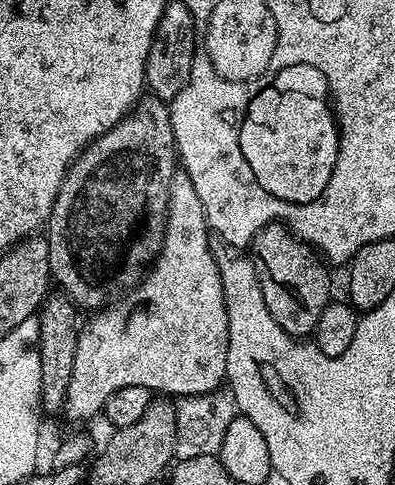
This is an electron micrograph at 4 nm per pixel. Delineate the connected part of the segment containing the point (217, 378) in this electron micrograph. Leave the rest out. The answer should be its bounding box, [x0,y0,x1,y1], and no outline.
[65,193,230,418]

